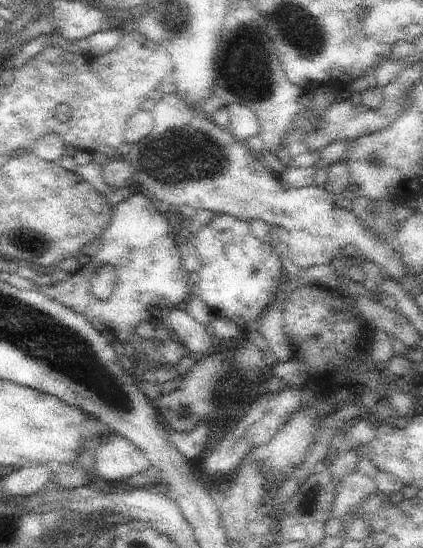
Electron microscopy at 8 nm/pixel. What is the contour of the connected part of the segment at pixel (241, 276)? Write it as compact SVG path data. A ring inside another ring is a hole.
M215 213L215 217L190 237L194 248L201 258L201 267L197 272L199 282L195 288L201 300L217 315L230 318L236 324L254 325L266 314L277 292L283 286L284 268L281 258L270 243L264 243L252 233L249 222L240 220L228 213Z

